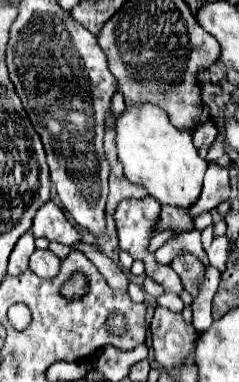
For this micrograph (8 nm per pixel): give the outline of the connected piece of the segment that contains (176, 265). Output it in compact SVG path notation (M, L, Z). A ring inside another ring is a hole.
M194 255L178 257L178 259L174 259L170 265L172 265L172 269L180 275L184 289L186 289L192 297L196 297L196 295L198 295L198 285L200 285L202 275L204 275L204 265L202 265Z

